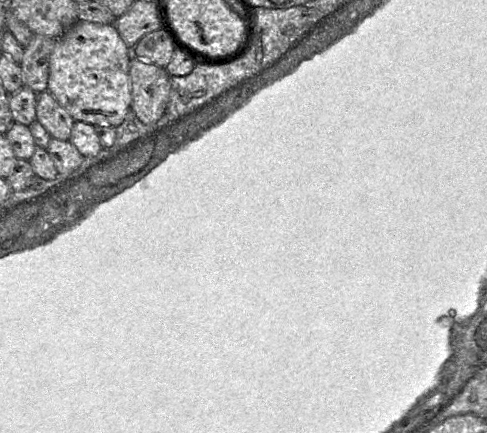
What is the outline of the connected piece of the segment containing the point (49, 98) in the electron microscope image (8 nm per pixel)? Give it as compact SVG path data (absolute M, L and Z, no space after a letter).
M49 92L37 94L36 120L52 138L69 140L75 120Z

